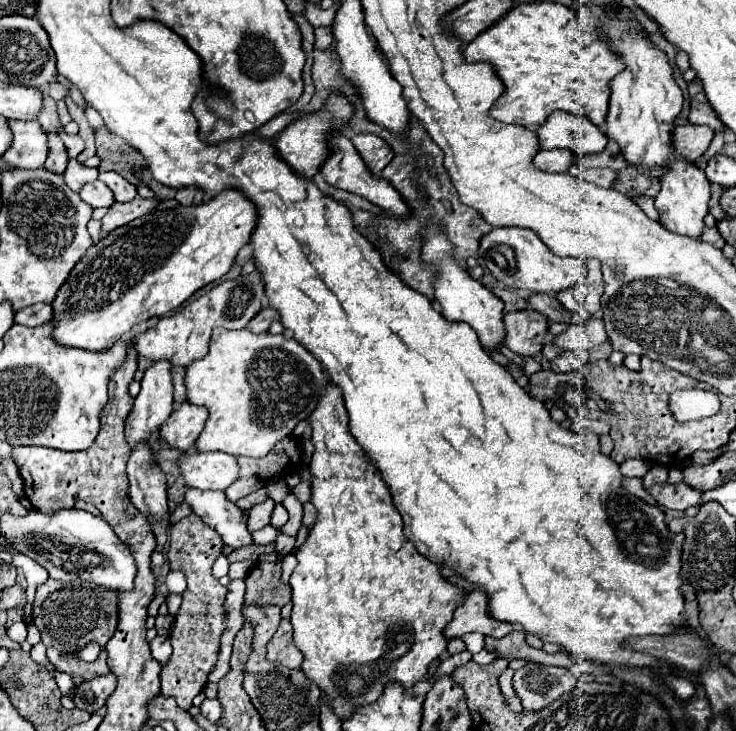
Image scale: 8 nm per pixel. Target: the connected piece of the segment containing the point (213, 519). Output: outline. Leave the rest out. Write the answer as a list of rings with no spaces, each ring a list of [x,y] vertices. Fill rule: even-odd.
[[[189,488],[185,494],[185,502],[193,508],[193,512],[211,528],[215,528],[221,536],[223,542],[231,548],[241,548],[241,546],[251,546],[253,538],[247,532],[243,518],[243,512],[229,502],[223,490],[195,490]]]

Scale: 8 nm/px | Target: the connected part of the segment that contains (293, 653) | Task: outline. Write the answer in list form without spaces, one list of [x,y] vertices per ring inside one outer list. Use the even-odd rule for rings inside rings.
[[[281,620],[279,630],[267,644],[267,660],[277,662],[285,668],[299,668],[303,662],[303,654],[293,644],[291,624],[287,620]]]

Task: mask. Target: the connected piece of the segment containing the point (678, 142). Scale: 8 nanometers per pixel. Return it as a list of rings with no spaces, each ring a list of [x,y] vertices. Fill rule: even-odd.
[[[675,126],[673,132],[673,150],[687,158],[689,162],[695,162],[701,158],[701,154],[707,150],[707,146],[713,140],[713,130],[707,126]]]

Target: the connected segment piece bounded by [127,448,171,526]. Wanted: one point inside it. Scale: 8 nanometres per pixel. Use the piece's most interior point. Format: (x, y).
(147, 492)

